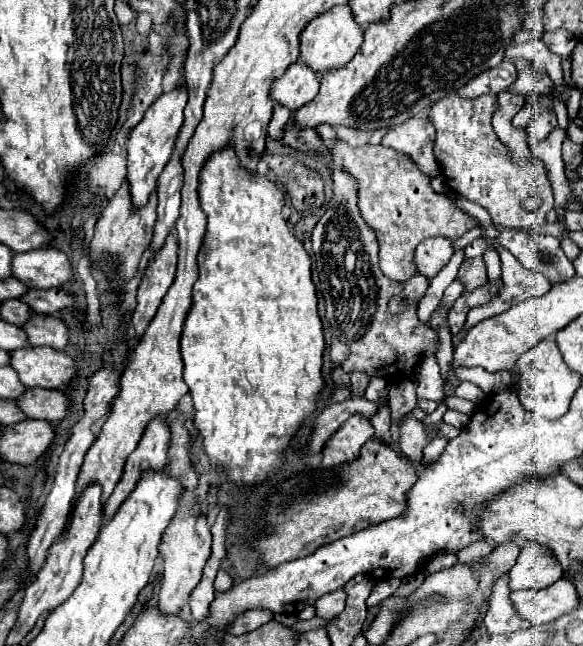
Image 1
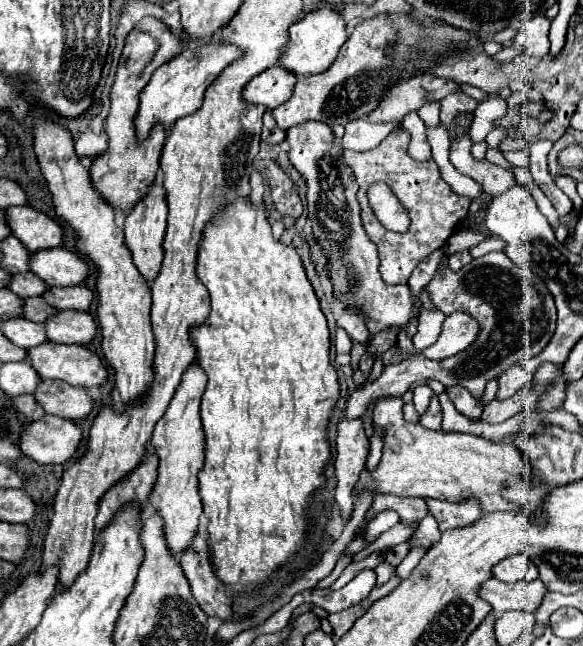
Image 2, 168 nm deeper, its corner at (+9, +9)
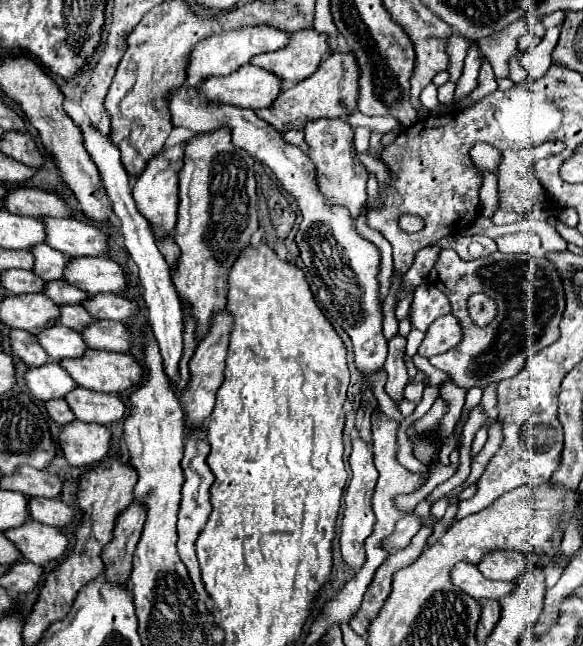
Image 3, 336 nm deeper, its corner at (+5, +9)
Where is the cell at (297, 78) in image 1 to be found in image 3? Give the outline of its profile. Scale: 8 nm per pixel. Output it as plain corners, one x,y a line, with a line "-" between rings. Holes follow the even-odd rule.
252,65
238,67
232,75
218,75
200,83
200,95
210,101
238,105
246,109
260,109
274,103
282,91
282,81
268,71

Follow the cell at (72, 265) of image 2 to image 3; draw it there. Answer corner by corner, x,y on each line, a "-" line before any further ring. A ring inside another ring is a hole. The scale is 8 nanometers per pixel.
74,257
64,271
66,281
86,293
124,293
128,281
124,267
108,257

